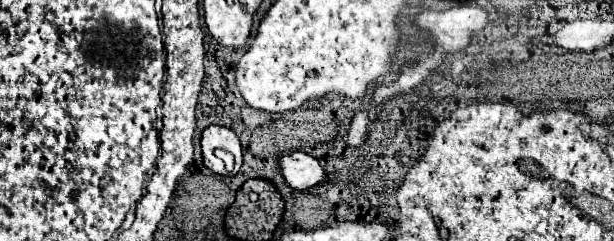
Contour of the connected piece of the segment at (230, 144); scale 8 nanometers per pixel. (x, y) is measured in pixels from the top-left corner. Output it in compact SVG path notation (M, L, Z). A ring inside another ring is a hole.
M220 125L206 127L204 133L202 133L202 157L204 157L204 165L208 169L212 169L214 173L218 173L218 175L236 175L242 167L242 149L240 149L238 135L228 127L220 127ZM216 149L224 149L224 151L230 151L234 155L236 165L230 173L226 171L224 161L214 155Z

